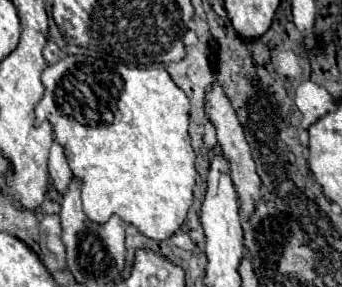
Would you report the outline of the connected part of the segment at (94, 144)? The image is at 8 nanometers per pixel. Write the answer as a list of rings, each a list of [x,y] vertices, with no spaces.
[[[65,56],[61,58],[57,64],[47,66],[41,74],[41,82],[45,84],[45,94],[39,100],[39,104],[35,106],[35,124],[41,124],[43,120],[49,120],[53,124],[53,132],[55,132],[55,140],[65,148],[65,156],[67,162],[71,166],[71,172],[75,176],[79,176],[79,180],[83,182],[83,190],[81,190],[81,200],[83,200],[83,212],[97,224],[107,222],[113,214],[121,216],[125,222],[133,224],[139,228],[141,234],[149,236],[151,240],[167,240],[171,238],[181,224],[187,218],[187,212],[193,204],[193,186],[195,186],[195,152],[191,146],[191,136],[189,136],[189,112],[191,112],[191,104],[189,98],[185,96],[185,92],[171,80],[169,72],[162,66],[129,66],[117,60],[97,60],[97,58],[89,58],[89,56]]]

